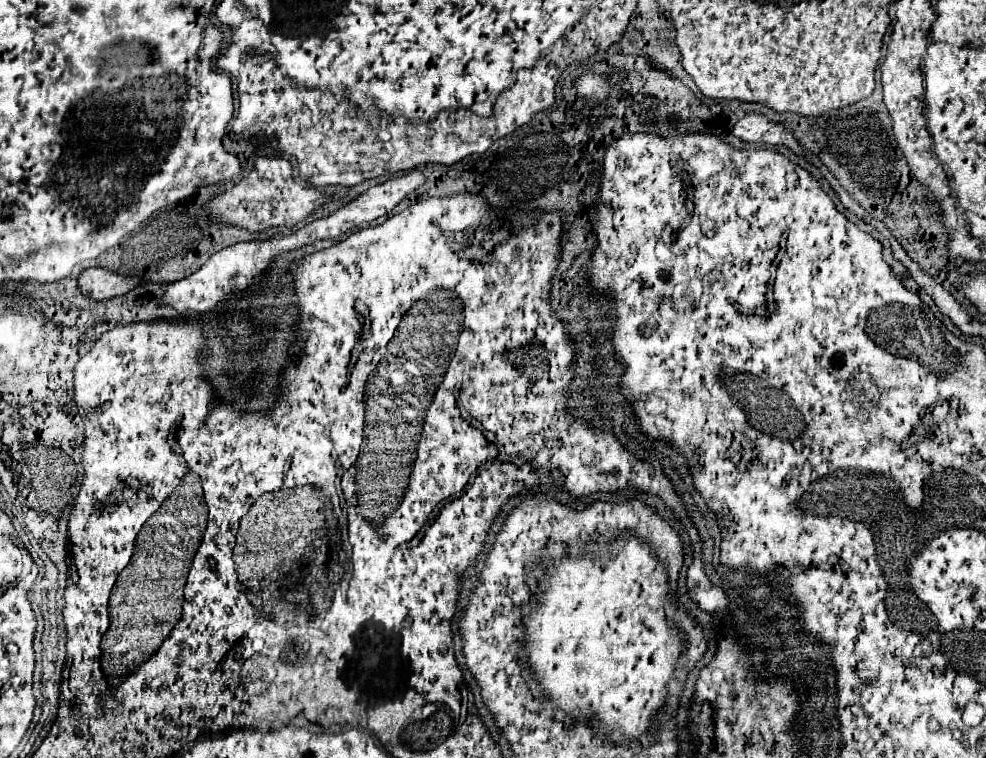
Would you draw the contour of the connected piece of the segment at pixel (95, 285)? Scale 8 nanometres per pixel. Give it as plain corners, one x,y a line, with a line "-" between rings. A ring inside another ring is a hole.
94,267
86,269
78,277
78,287
84,297
90,297
94,301
106,301
118,295
126,295
134,287
142,283
140,277
126,277
112,273
104,267

